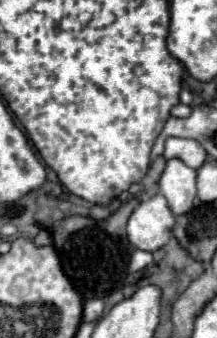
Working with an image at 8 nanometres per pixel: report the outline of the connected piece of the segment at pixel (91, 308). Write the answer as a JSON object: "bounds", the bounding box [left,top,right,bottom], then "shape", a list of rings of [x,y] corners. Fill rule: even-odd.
{"bounds":[82,301,104,321],"shape":[[[86,301],[82,321],[98,321],[104,313],[104,301]]]}

